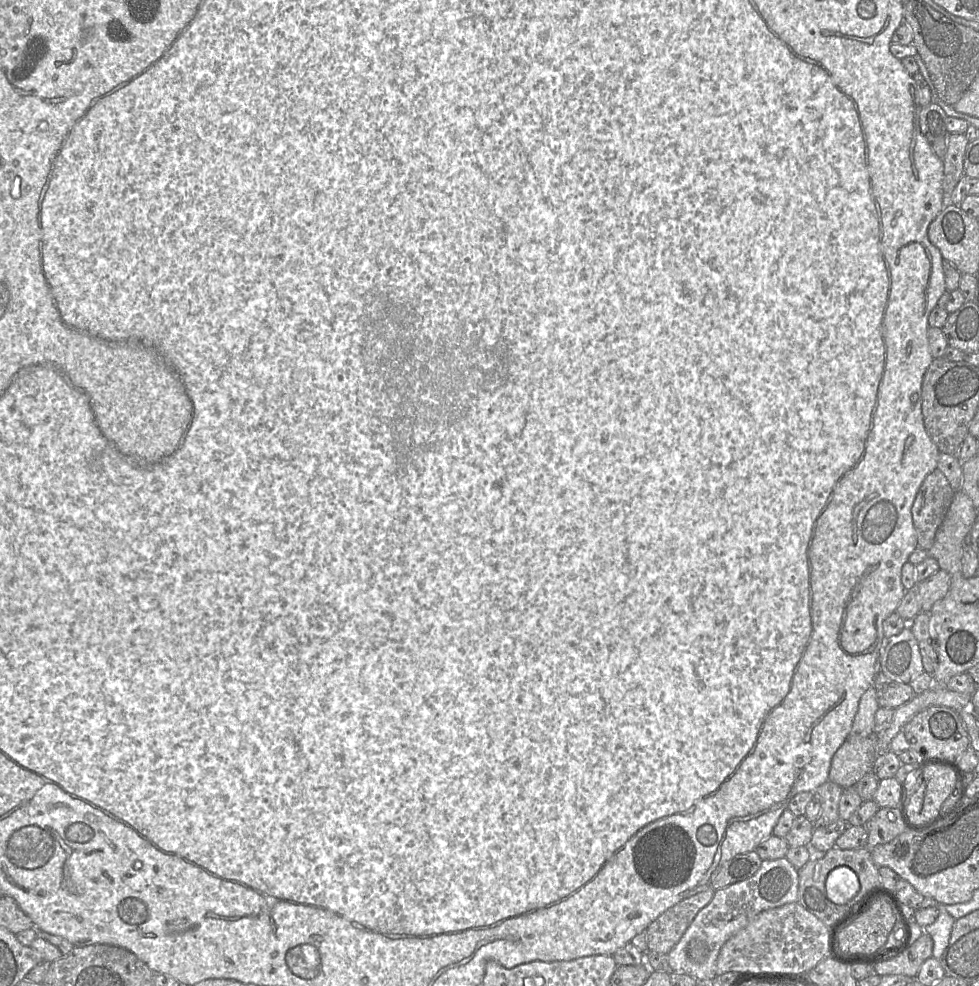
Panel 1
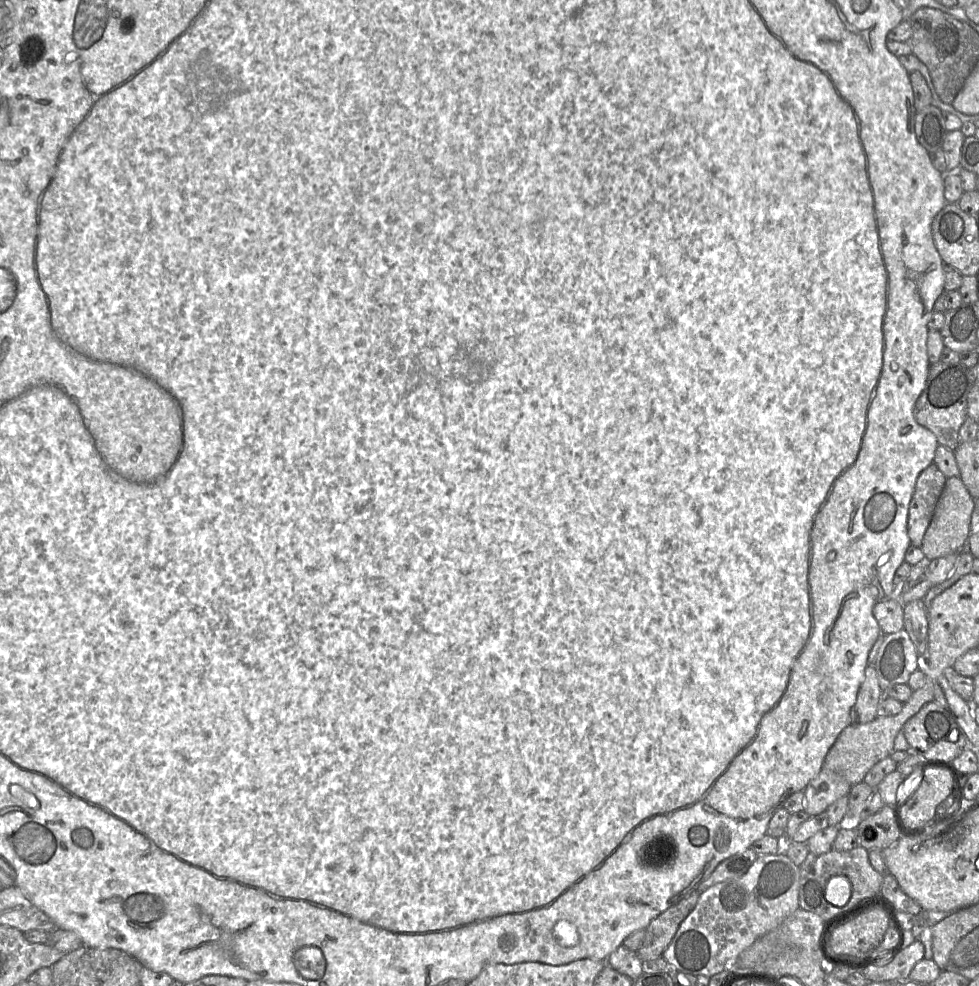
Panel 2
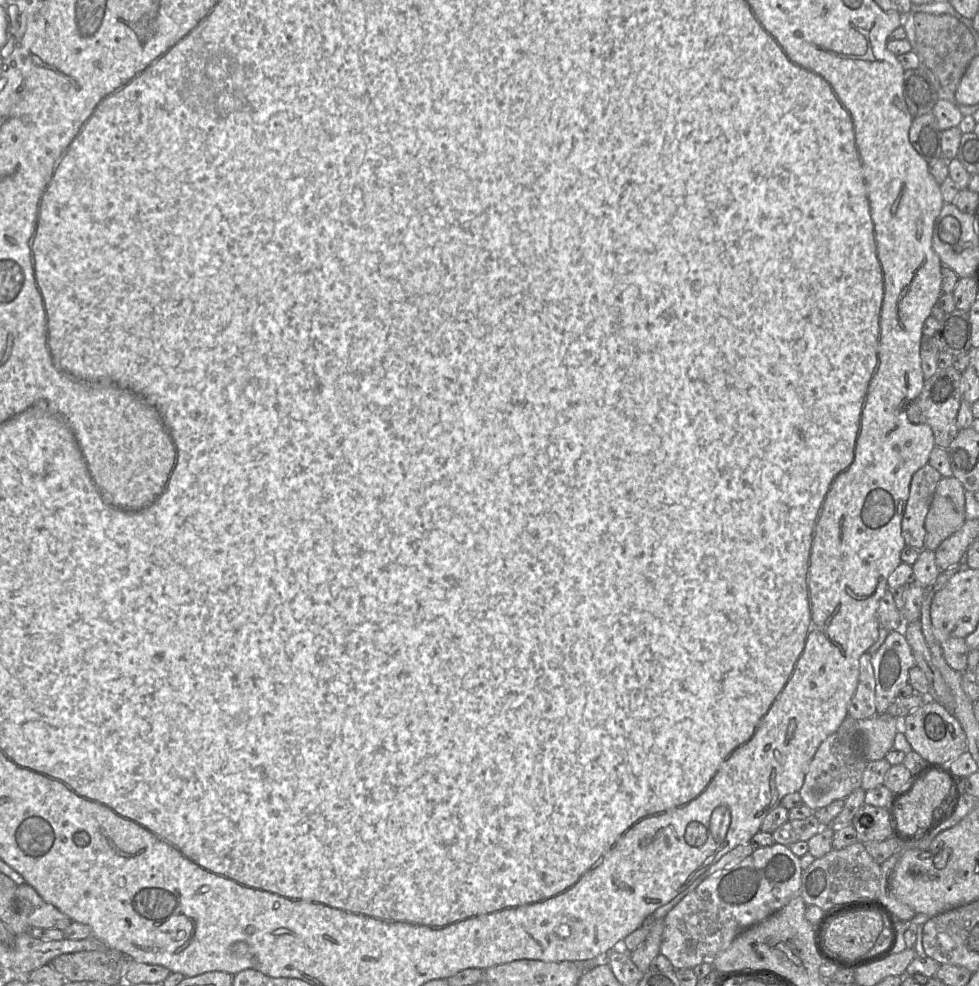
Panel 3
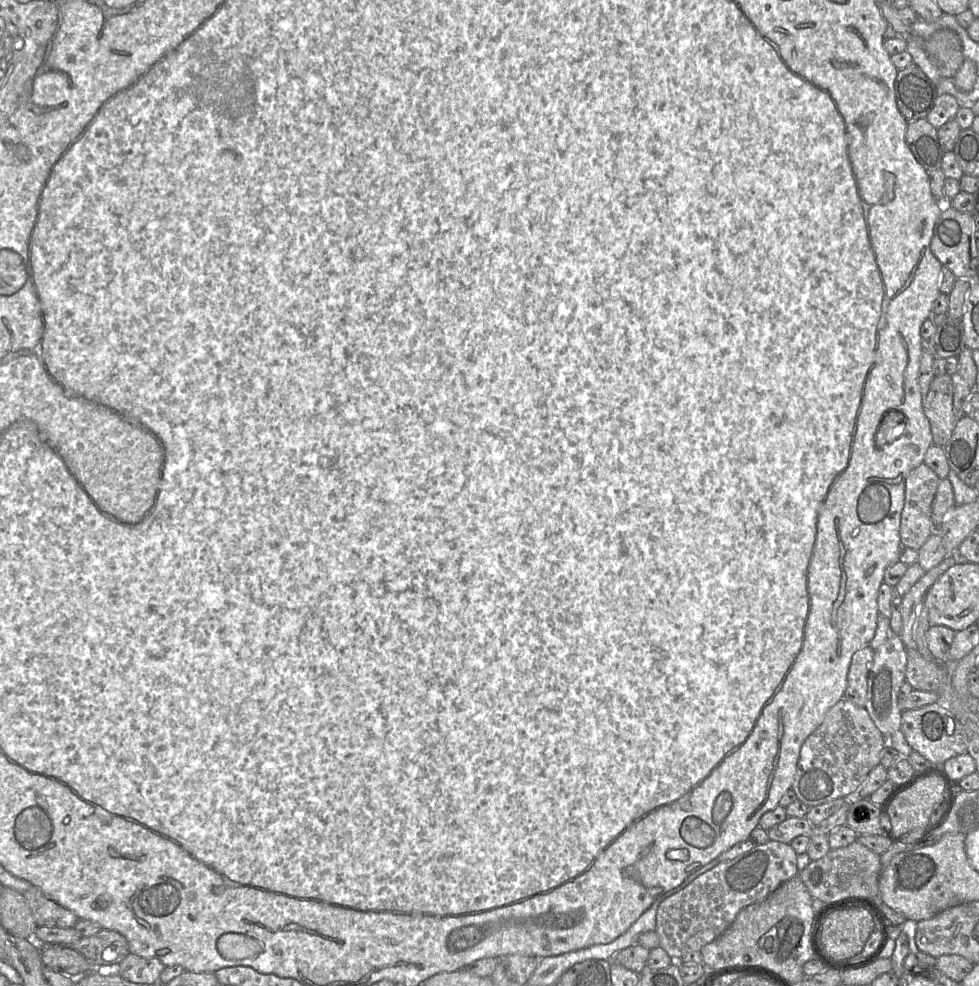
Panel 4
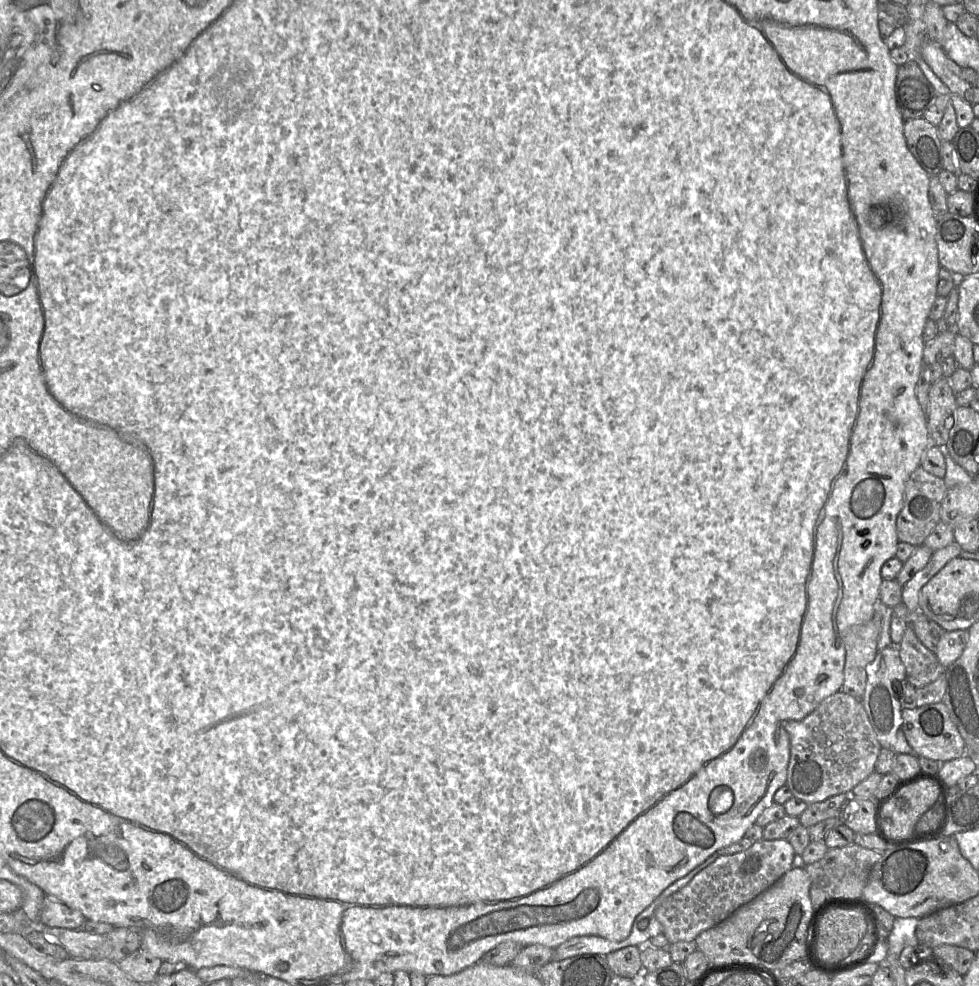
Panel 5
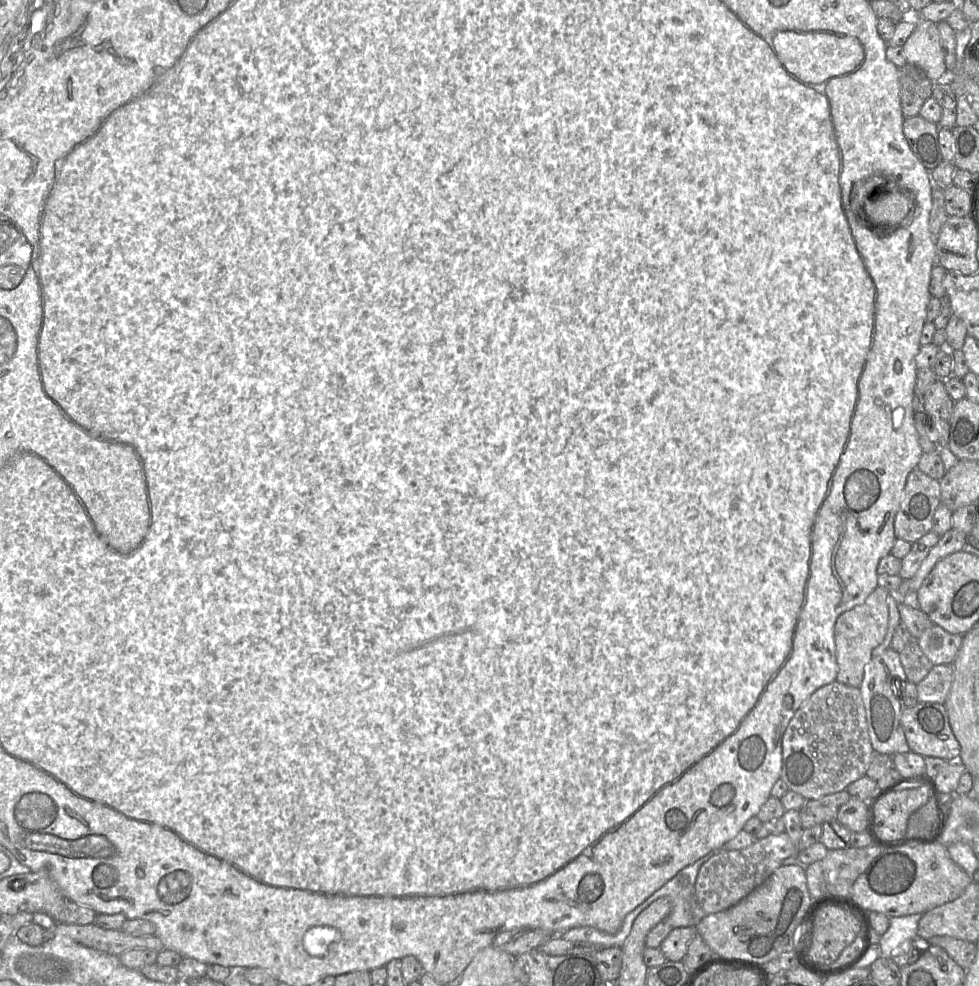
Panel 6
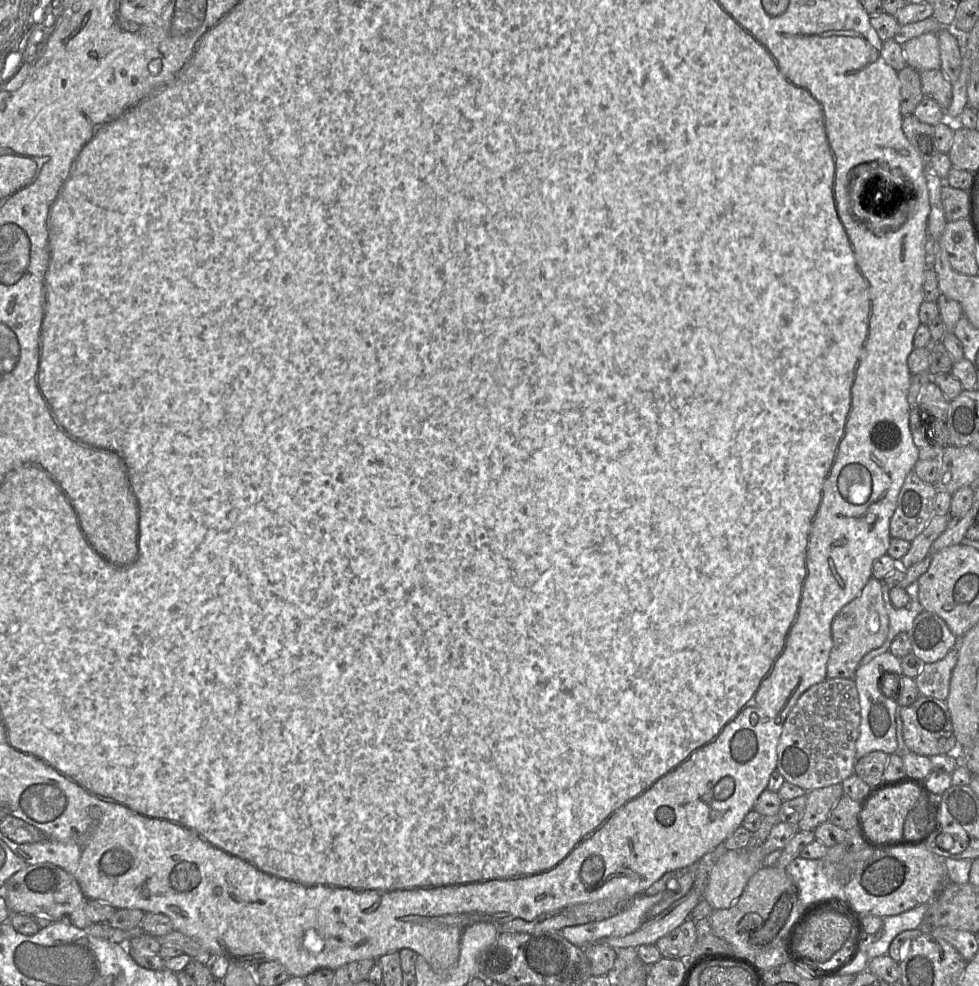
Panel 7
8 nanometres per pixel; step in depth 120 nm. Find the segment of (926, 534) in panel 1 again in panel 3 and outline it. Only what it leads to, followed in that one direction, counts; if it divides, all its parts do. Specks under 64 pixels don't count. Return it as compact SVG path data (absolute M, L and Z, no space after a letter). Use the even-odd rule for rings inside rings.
M928 463L913 474L901 522L906 545L924 549L925 518L941 478L941 474Z

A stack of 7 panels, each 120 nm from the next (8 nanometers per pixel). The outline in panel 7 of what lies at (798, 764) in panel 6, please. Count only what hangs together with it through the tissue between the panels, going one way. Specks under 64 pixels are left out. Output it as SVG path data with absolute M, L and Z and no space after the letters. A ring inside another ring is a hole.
M825 679L808 689L789 712L777 747L777 770L783 778L806 792L841 784L854 774L856 741L859 737L861 708L854 679Z

